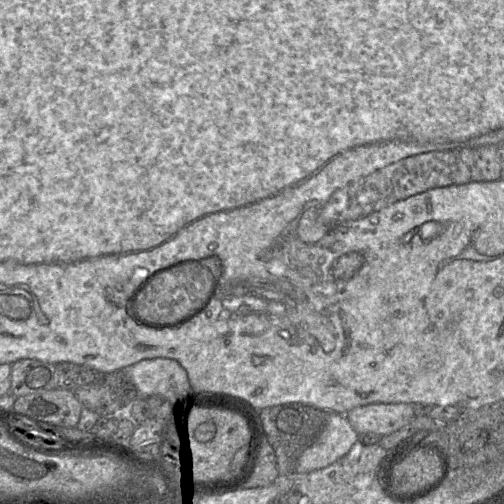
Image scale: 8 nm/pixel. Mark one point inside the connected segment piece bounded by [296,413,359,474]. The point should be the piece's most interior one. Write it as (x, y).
(335, 439)

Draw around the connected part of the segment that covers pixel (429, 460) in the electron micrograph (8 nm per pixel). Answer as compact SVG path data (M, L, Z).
M417 449L395 467L393 489L399 497L411 497L438 483L442 476L439 457L429 449Z

